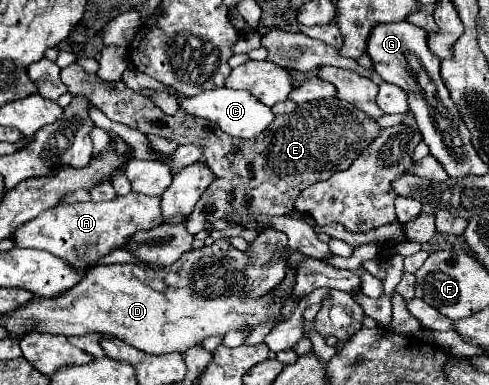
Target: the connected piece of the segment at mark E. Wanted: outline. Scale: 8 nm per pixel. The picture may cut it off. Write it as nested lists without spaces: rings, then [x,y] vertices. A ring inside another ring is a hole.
[[[79,65],[61,69],[61,81],[73,95],[89,97],[111,121],[133,127],[141,133],[157,133],[173,139],[179,145],[193,141],[201,147],[203,161],[217,175],[203,197],[197,201],[187,219],[189,233],[205,229],[205,221],[215,223],[227,215],[285,215],[293,209],[293,199],[309,185],[329,179],[333,173],[347,169],[359,153],[367,149],[379,135],[381,127],[357,107],[341,99],[321,99],[297,105],[293,113],[277,115],[273,123],[253,139],[229,137],[217,125],[195,117],[179,107],[175,115],[165,115],[155,103],[137,91],[125,87],[121,81],[103,83],[97,75],[85,73]]]

